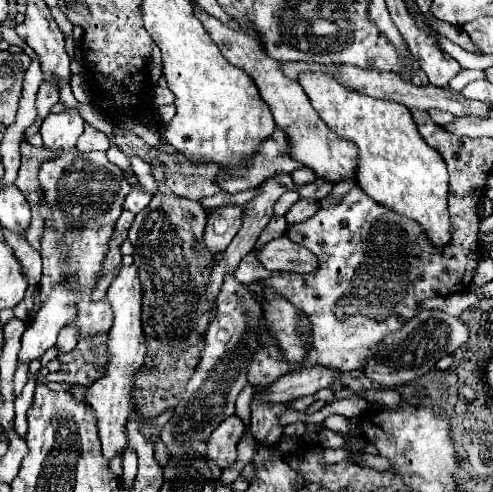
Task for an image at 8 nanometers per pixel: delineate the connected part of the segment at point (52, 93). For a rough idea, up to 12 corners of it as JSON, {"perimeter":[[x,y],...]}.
{"perimeter":[[41,82],[37,92],[37,114],[45,118],[59,102],[59,90]]}

